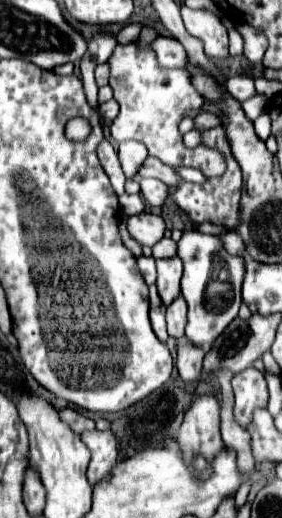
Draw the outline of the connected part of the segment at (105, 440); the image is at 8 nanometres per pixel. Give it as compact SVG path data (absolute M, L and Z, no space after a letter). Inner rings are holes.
M99 429L83 431L81 439L91 451L91 463L87 467L87 477L89 477L89 483L95 485L97 481L105 479L109 475L111 467L115 465L117 441L115 441L115 435L111 429L107 429L107 431L99 431Z

